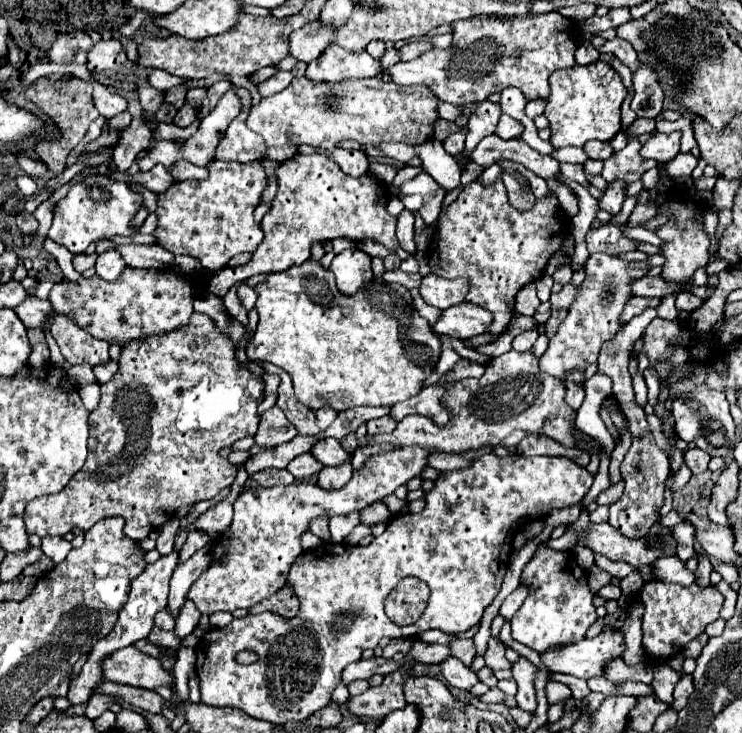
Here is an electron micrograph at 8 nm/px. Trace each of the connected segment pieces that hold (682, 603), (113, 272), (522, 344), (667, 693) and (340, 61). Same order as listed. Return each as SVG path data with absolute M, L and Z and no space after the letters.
M651 580L647 582L641 592L639 600L645 606L643 616L643 648L653 658L669 658L675 652L679 652L687 642L697 638L705 632L705 626L715 622L719 618L721 606L723 606L723 594L719 594L713 586L699 588L697 584L691 586L679 586L669 582Z
M115 248L99 254L99 256L97 256L97 262L95 262L97 274L99 274L103 280L109 280L109 282L113 282L113 280L123 272L125 266L127 266L125 260L121 258L121 254L119 254Z
M527 330L527 332L521 332L519 336L515 336L515 340L513 340L513 348L515 350L529 350L533 344L535 344L535 340L537 340L537 336L539 336L539 332L537 330Z
M657 664L655 666L655 678L653 678L653 690L655 696L667 704L673 702L673 688L679 682L679 674L667 666L667 664Z
M333 46L331 50L327 50L327 54L321 54L307 66L305 78L311 82L341 82L347 78L377 76L379 70L381 64L367 52L347 54L347 50Z

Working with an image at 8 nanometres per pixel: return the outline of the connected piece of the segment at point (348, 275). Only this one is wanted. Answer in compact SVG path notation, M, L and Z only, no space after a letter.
M353 248L343 250L331 262L331 270L337 278L337 288L343 294L355 294L365 282L373 278L371 272L371 256Z

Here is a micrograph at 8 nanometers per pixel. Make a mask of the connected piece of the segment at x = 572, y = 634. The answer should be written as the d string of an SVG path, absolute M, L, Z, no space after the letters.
M541 544L525 566L521 582L529 586L531 592L511 620L513 640L535 650L537 654L545 654L553 648L585 638L589 626L597 620L597 614L593 606L593 594L587 586L587 576L575 564L571 552L557 552Z

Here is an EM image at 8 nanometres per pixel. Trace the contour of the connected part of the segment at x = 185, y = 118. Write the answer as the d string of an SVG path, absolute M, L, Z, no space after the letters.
M183 104L183 108L177 112L173 124L179 126L179 128L187 128L193 120L195 120L195 110L193 110L193 106L191 106L191 104Z

